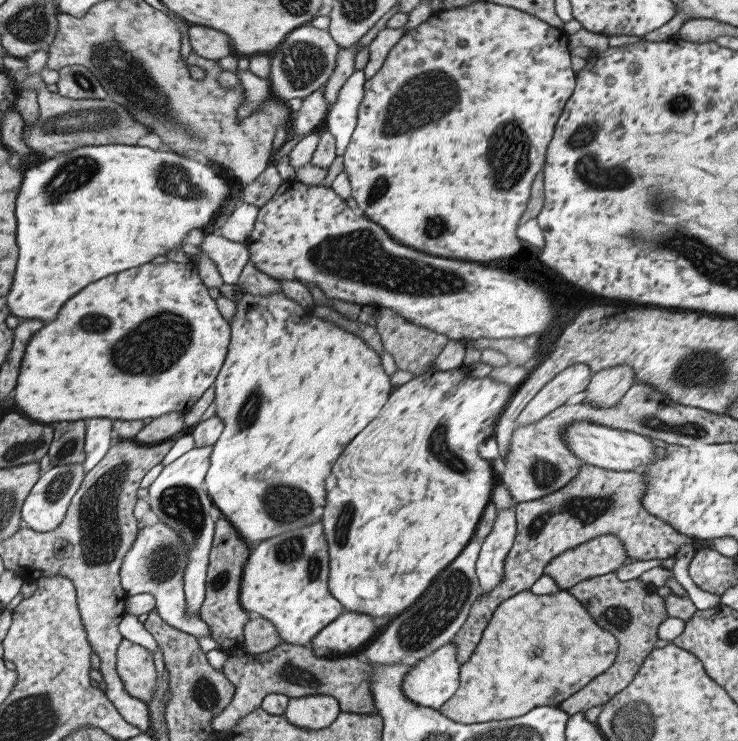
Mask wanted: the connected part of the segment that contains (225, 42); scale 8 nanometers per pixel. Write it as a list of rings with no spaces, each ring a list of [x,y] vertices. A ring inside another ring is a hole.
[[[189,25],[188,34],[194,54],[208,60],[219,60],[232,53],[230,38],[218,30],[200,25]]]

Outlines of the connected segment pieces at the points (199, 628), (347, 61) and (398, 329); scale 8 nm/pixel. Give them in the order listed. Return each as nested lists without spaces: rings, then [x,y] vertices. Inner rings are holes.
[[[164,521],[150,524],[138,531],[133,545],[122,561],[119,577],[127,596],[149,592],[156,599],[160,618],[182,632],[196,636],[211,636],[209,626],[199,614],[187,614],[185,601],[185,570],[189,558],[188,545],[181,534]]]
[[[354,43],[348,48],[341,48],[338,53],[337,63],[334,72],[325,83],[324,96],[329,102],[329,106],[336,102],[337,96],[344,86],[344,83],[350,78],[352,72],[355,71],[355,56],[362,47],[358,43]]]
[[[376,307],[375,311],[377,312],[376,328],[381,336],[383,347],[393,356],[393,366],[399,370],[408,371],[416,377],[421,376],[448,344],[449,338],[445,334],[438,334],[429,328],[408,322],[389,308]]]

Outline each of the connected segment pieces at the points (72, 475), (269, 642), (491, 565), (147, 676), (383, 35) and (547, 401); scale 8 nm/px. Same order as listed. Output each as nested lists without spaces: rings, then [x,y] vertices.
[[[83,463],[65,464],[48,468],[32,487],[30,494],[26,497],[21,507],[23,525],[36,532],[56,530],[62,524],[62,521],[65,520],[70,503],[72,503],[72,499],[81,487],[86,475],[87,472],[83,467]]]
[[[266,618],[248,619],[244,625],[243,648],[247,653],[268,652],[282,643],[277,628]]]
[[[516,508],[498,512],[491,531],[482,540],[475,571],[481,594],[490,592],[504,576],[504,561],[514,544],[517,531]]]
[[[124,639],[117,648],[117,663],[115,667],[122,679],[126,692],[130,696],[133,696],[146,704],[150,704],[154,695],[156,695],[154,686],[156,686],[156,678],[158,678],[158,672],[154,665],[154,657],[150,650],[140,646],[140,644],[134,644],[133,642]]]
[[[386,27],[378,32],[376,38],[367,46],[369,48],[369,59],[363,68],[366,80],[370,80],[370,78],[380,70],[388,53],[392,50],[393,45],[397,43],[400,38],[403,38],[405,32],[407,32],[407,30],[404,27],[397,29]]]
[[[574,364],[560,374],[556,374],[549,383],[538,391],[516,417],[517,426],[540,420],[565,404],[569,396],[586,390],[593,374],[586,364]]]

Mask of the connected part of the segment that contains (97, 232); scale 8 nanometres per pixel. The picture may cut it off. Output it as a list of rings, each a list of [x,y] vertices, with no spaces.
[[[84,146],[56,159],[46,158],[40,165],[24,172],[16,196],[18,261],[6,306],[20,320],[52,322],[72,296],[94,281],[140,267],[157,256],[167,255],[182,246],[190,230],[207,231],[208,225],[217,217],[217,212],[234,189],[236,186],[232,180],[226,179],[201,161],[142,146]]]

